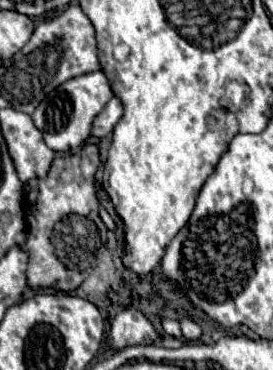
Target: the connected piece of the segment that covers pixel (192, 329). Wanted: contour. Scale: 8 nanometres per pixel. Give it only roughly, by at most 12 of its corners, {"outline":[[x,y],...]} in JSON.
{"outline":[[181,317],[181,333],[187,341],[201,337],[201,325]]}

